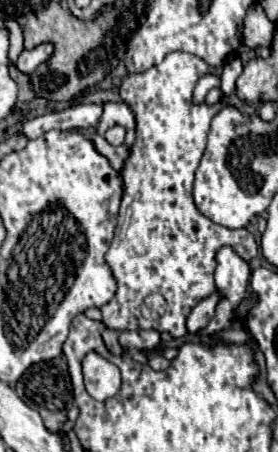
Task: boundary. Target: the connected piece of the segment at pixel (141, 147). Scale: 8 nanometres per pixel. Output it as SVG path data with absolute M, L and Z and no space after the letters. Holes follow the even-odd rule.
M170 53L160 65L154 65L144 73L126 75L120 85L120 97L124 99L124 103L128 103L128 107L134 111L136 117L136 141L132 145L130 157L126 159L126 165L120 171L124 181L124 195L122 195L114 239L106 253L106 263L110 265L118 281L118 291L114 299L100 309L102 321L110 329L118 331L155 329L160 333L168 331L174 339L184 337L188 333L186 329L188 313L198 305L200 299L208 297L214 291L216 251L222 245L229 245L248 263L259 253L258 244L246 229L234 231L216 225L214 221L204 217L194 205L192 187L194 187L196 169L206 149L210 119L214 111L218 111L216 105L192 103L192 91L198 79L204 77L206 73L210 73L210 67L200 57L194 57L190 53ZM150 293L160 293L168 303L168 309L161 317L157 317L145 305L145 299Z

